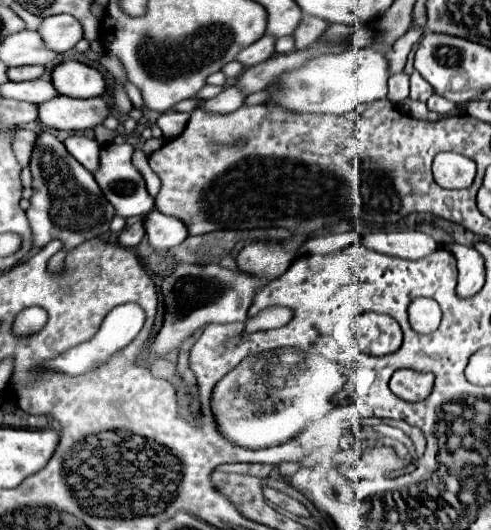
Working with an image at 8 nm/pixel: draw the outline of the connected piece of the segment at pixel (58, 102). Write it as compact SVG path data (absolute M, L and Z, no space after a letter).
M59 95L39 105L39 123L63 131L87 131L101 125L111 113L103 97L75 99Z

